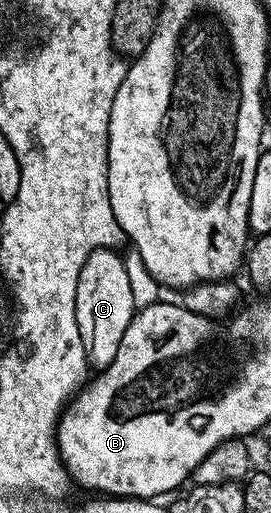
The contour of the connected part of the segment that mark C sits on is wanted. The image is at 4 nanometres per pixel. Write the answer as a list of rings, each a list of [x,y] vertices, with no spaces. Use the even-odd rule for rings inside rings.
[[[113,247],[93,251],[87,263],[83,263],[83,271],[79,271],[79,283],[75,287],[75,319],[79,323],[79,335],[89,354],[90,366],[97,371],[104,370],[115,359],[119,343],[123,343],[123,335],[135,312],[125,257],[117,252]]]

